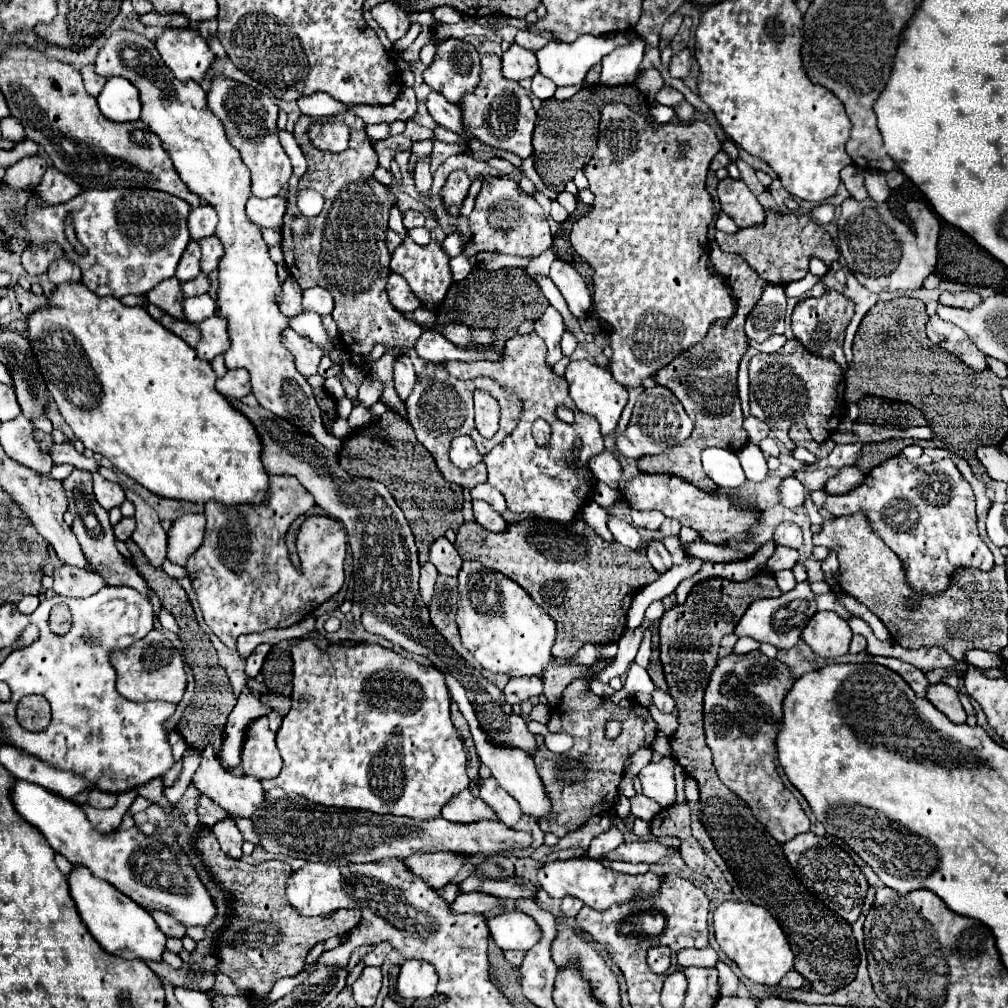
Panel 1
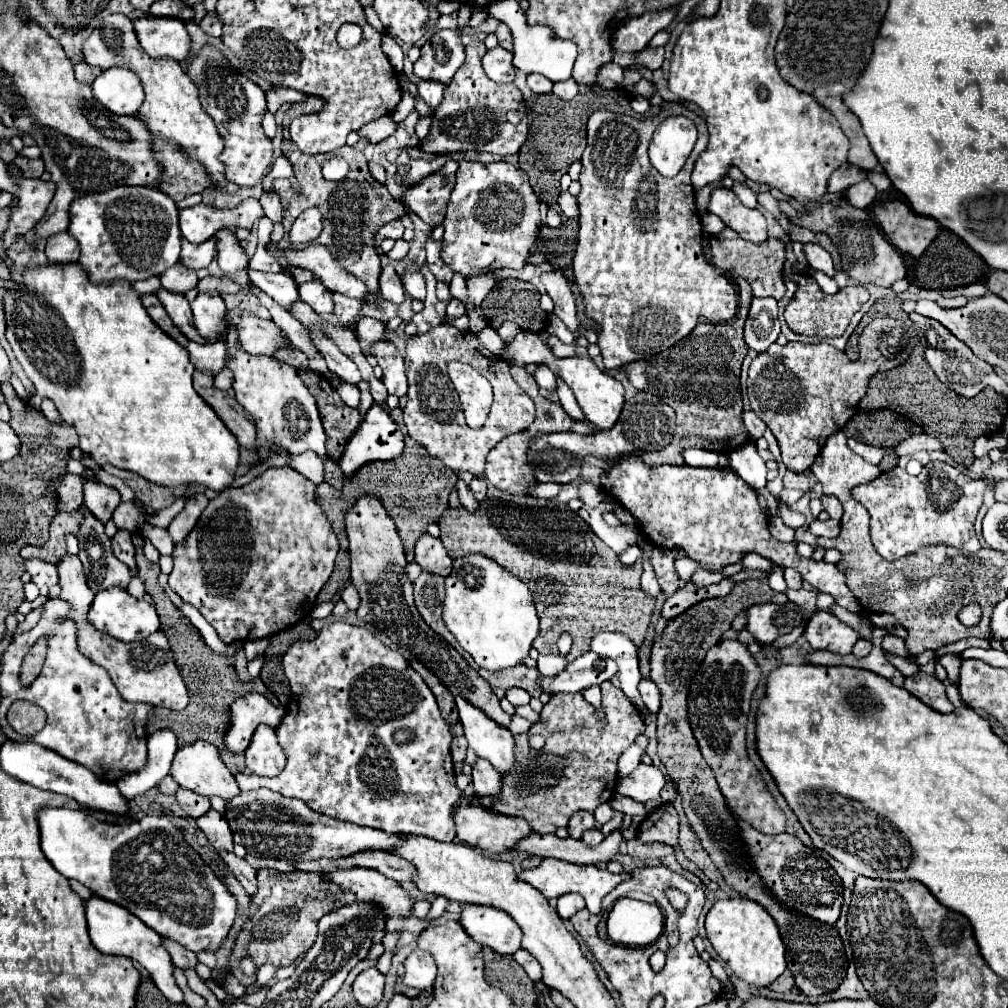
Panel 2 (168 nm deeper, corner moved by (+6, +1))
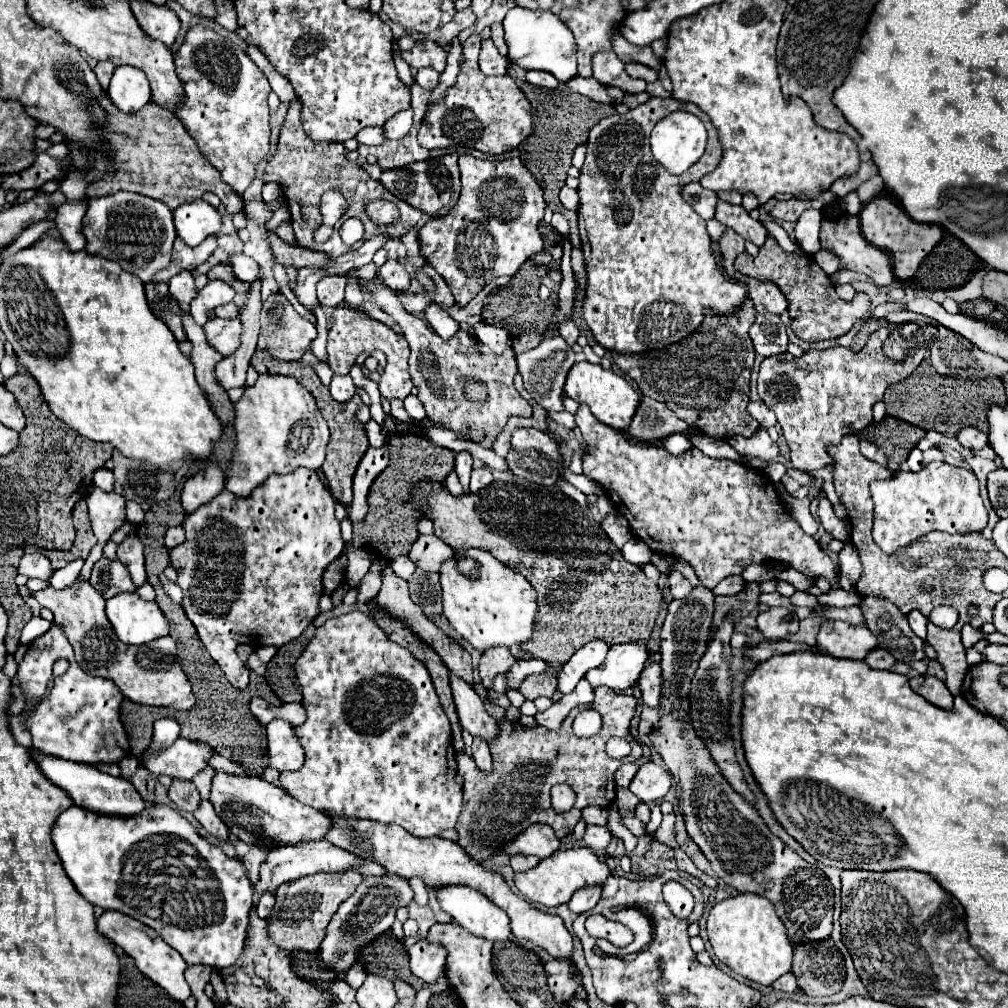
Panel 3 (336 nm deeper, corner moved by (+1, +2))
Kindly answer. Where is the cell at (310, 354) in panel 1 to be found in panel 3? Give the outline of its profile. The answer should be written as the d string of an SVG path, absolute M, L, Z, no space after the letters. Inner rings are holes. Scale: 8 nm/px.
M240 314L232 320L224 320L224 318L212 318L204 324L206 330L206 338L208 342L222 354L222 356L230 356L238 350L240 346L240 336L242 336L242 322L240 322Z

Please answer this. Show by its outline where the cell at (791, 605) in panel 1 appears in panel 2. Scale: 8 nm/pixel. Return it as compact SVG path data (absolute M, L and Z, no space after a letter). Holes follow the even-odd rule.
M787 601L785 605L775 605L775 603L761 603L753 605L747 615L747 629L759 643L773 643L781 635L789 633L793 627L801 625L803 613L801 609L793 603Z

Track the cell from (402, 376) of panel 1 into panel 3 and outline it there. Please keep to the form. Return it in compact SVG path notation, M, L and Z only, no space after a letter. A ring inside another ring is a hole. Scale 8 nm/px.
M342 306L342 308L336 308L330 316L330 334L328 334L328 354L330 354L330 368L334 374L348 374L350 372L350 366L354 364L354 360L360 356L360 352L374 352L374 350L382 350L388 358L388 364L382 372L382 378L380 378L380 394L388 400L392 398L400 398L404 400L414 384L410 380L410 374L408 374L408 356L410 356L410 350L408 350L408 342L404 340L404 336L396 334L394 330L390 330L388 326L372 320L370 316L362 316L358 314L356 310L350 310L348 306Z

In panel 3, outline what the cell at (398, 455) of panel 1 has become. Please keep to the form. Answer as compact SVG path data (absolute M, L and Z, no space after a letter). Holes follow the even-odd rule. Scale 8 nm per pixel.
M402 434L400 438L392 440L394 446L390 446L390 464L382 470L382 474L378 474L378 478L372 482L370 486L370 494L368 494L368 514L362 522L354 524L354 536L352 536L352 548L362 548L362 546L370 546L374 550L378 550L384 558L396 560L398 556L408 554L410 546L414 544L414 540L418 538L418 520L424 518L426 514L422 514L422 510L418 506L412 504L414 498L414 488L420 486L422 480L432 480L432 482L444 482L446 476L454 470L454 452L448 448L440 448L432 442L428 442L426 438L418 436L418 434Z

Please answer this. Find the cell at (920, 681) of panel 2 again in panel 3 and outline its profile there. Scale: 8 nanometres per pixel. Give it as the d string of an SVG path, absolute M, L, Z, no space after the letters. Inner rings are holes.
M916 676L916 678L910 678L910 686L912 686L912 690L916 694L926 698L934 706L944 708L944 710L952 708L952 694L946 688L946 684L942 680L938 680L936 676Z

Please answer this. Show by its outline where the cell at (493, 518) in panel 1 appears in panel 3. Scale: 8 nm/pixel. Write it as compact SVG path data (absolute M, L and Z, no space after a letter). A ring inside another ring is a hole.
M458 452L456 454L456 468L454 468L454 472L458 474L464 492L470 492L468 482L470 482L470 472L472 472L472 456L468 452Z

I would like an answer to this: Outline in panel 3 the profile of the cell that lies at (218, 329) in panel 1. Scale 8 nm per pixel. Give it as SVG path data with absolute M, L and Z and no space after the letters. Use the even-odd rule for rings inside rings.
M208 282L202 290L198 290L198 294L196 294L194 302L192 302L190 312L192 312L194 320L200 326L204 326L210 320L210 312L220 304L232 302L234 294L236 292L224 282Z

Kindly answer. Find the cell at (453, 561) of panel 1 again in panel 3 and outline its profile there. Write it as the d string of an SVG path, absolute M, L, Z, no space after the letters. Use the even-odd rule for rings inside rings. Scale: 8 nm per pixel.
M420 534L418 540L412 544L408 556L418 568L438 572L442 562L446 562L450 556L454 556L454 550L448 544L444 544L438 536Z

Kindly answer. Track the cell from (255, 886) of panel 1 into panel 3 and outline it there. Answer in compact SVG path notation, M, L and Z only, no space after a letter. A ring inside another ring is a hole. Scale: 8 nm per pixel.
M356 870L348 872L332 872L332 874L312 874L306 878L298 878L294 882L286 882L276 890L276 904L274 914L266 918L266 928L270 930L270 938L280 950L286 950L286 954L292 954L294 950L306 950L316 952L320 948L320 942L324 938L324 930L332 918L332 914L338 910L338 906L354 894L358 884L362 882L362 874Z

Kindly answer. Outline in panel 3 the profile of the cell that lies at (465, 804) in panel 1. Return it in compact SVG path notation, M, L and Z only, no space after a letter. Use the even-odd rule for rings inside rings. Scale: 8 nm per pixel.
M534 824L534 826L528 826L518 838L512 838L508 844L500 846L498 850L506 856L534 854L538 858L548 858L558 848L560 848L560 840L556 838L554 830L546 824Z

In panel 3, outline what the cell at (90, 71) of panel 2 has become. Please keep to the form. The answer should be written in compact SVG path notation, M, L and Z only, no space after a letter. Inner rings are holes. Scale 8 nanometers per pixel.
M98 62L96 68L94 68L96 78L98 78L98 82L100 82L100 86L102 86L104 90L108 88L108 82L110 82L110 76L112 76L114 68L116 68L116 66L114 66L112 62Z

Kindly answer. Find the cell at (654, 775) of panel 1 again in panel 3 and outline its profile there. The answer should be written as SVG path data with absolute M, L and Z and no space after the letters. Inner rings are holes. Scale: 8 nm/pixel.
M646 762L640 766L638 774L634 776L630 790L642 800L642 802L654 802L660 800L662 796L666 796L666 792L670 790L670 776L668 772L654 764L654 762Z

